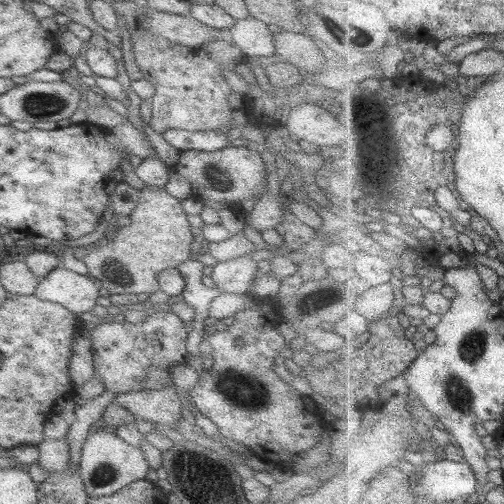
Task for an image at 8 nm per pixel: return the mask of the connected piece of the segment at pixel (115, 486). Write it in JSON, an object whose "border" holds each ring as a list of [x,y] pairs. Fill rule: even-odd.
{"border":[[[109,429],[90,431],[83,443],[77,467],[85,494],[93,498],[113,494],[134,480],[144,479],[149,470],[139,446],[125,444]]]}

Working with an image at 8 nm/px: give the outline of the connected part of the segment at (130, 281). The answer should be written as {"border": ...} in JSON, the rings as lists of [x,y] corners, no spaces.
{"border":[[[146,185],[138,192],[137,205],[128,214],[129,225],[116,229],[107,241],[88,246],[87,252],[80,259],[87,268],[86,274],[95,280],[98,285],[106,288],[112,295],[128,295],[133,297],[139,293],[152,293],[159,288],[157,276],[161,271],[176,268],[176,266],[192,255],[189,244],[193,240],[187,215],[183,213],[181,202],[167,194],[157,186]]]}

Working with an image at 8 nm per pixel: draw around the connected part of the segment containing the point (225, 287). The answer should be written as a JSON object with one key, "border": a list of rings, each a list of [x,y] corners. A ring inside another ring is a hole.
{"border":[[[250,254],[217,262],[212,265],[209,278],[220,293],[246,293],[251,289],[256,274],[255,264]]]}

